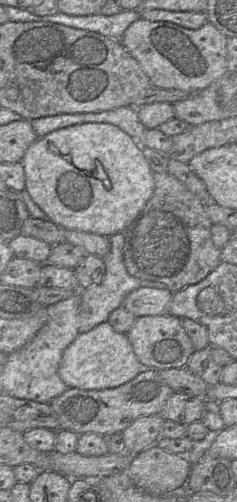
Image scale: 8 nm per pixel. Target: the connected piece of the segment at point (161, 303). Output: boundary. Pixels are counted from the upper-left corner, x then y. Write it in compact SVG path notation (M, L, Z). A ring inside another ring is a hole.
M139 288L129 293L121 307L136 318L169 314L173 293L168 289Z

